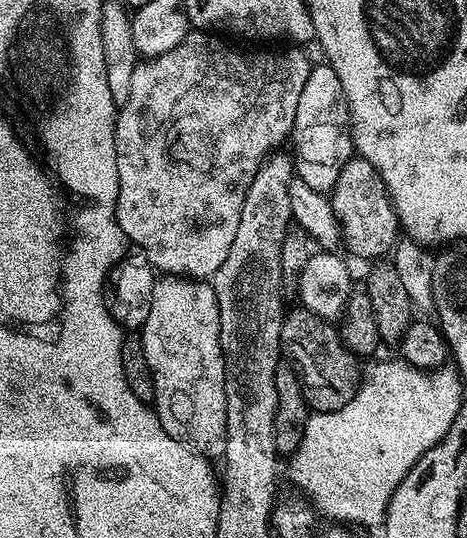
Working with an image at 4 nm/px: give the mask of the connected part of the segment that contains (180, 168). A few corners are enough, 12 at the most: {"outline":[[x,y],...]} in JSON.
{"outline":[[209,32],[138,61],[117,223],[212,279],[293,133],[301,48]]}

